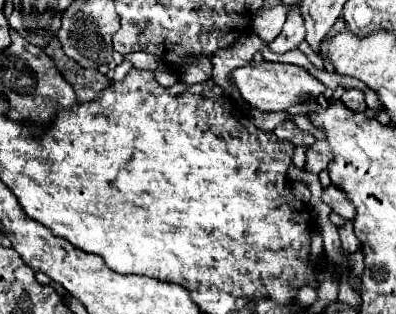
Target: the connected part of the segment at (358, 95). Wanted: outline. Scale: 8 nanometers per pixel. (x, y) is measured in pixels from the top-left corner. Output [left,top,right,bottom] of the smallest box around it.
[339,89,367,113]

